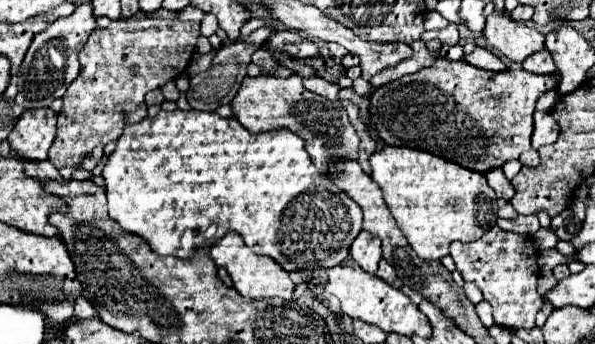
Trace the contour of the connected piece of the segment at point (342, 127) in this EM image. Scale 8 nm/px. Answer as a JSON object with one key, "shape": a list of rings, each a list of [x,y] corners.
{"shape":[[[268,75],[258,77],[244,77],[244,83],[240,85],[240,91],[230,101],[234,117],[250,131],[250,133],[262,133],[270,129],[286,127],[300,135],[306,143],[306,151],[310,153],[314,165],[320,173],[326,173],[326,165],[330,159],[336,157],[356,157],[358,155],[358,135],[354,127],[348,121],[348,115],[344,107],[336,101],[328,101],[302,85],[302,77],[290,75],[286,79],[276,79]]]}

